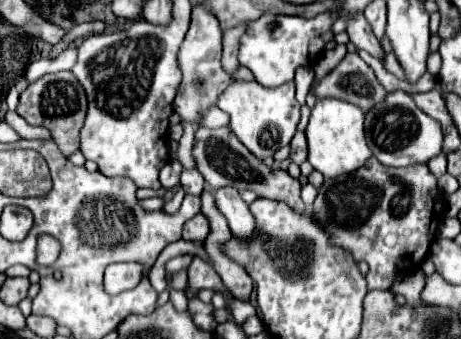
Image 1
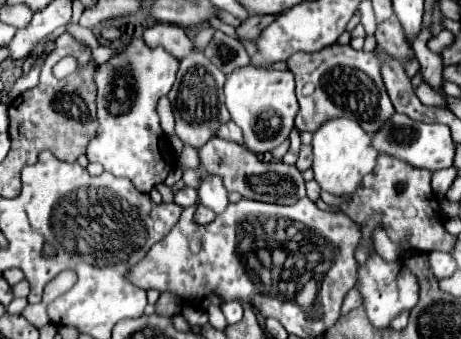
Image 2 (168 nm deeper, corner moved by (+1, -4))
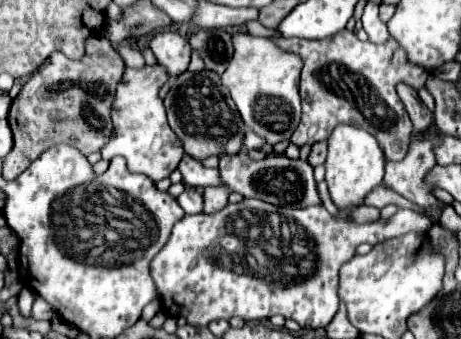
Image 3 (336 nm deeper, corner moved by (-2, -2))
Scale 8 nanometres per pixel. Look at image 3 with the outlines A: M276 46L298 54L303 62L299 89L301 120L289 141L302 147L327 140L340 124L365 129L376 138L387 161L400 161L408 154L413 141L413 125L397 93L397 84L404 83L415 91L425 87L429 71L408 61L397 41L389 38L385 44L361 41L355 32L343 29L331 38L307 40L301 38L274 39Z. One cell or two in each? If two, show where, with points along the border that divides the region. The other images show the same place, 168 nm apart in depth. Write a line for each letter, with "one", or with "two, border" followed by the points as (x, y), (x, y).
A: one

